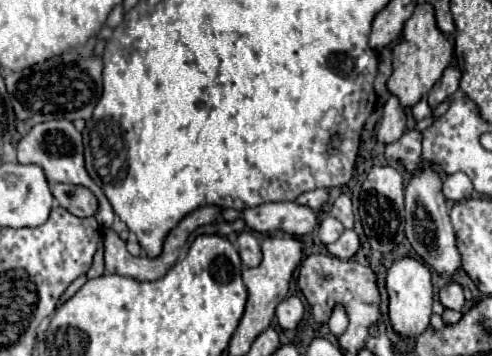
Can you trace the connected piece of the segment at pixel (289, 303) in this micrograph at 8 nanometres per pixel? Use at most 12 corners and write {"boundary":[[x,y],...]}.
{"boundary":[[285,298],[275,308],[283,330],[295,330],[303,318],[303,302]]}

